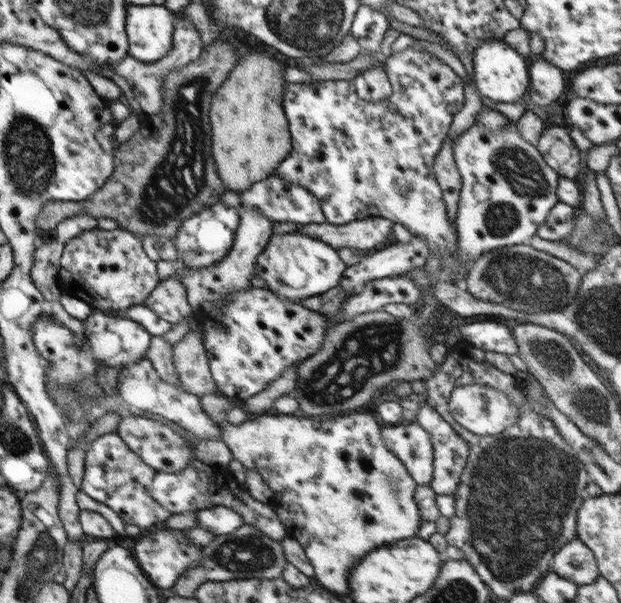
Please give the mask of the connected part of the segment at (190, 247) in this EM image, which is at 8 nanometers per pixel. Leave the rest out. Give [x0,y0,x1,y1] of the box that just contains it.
[173,200,240,269]

